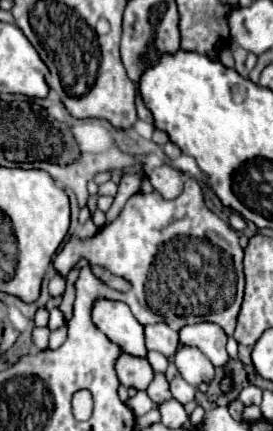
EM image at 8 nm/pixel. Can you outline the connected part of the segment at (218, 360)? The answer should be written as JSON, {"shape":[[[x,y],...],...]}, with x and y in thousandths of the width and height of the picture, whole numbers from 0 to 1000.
{"shape":[[[711,749],[659,763],[659,796],[725,805],[784,852],[821,852],[835,842],[828,773],[791,749]]]}

